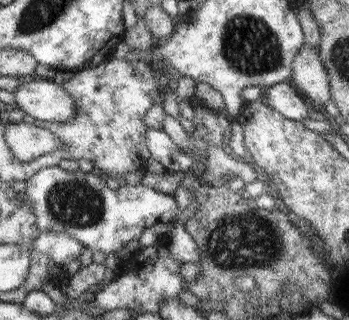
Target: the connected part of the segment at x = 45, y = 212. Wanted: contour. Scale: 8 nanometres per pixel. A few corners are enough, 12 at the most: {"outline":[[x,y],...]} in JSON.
{"outline":[[80,169],[27,182],[40,231],[115,254],[180,213],[172,195]]}

